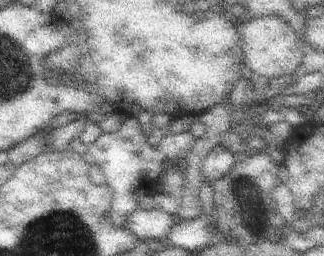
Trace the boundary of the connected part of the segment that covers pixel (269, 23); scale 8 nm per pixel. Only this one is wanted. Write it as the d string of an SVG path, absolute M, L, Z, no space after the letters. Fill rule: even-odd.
M259 16L259 18L245 18L239 24L239 38L241 38L241 52L243 52L243 64L247 76L259 76L259 78L279 78L295 74L303 64L303 52L297 42L295 32L291 26L279 18L279 16Z

